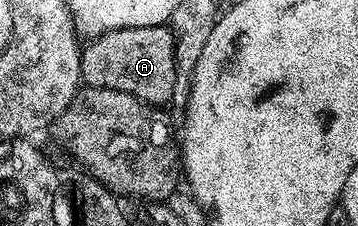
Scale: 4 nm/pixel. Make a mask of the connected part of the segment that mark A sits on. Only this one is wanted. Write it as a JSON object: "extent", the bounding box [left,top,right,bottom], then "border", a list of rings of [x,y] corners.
{"extent":[80,26,176,104],"border":[[[171,26],[123,27],[89,38],[80,52],[80,77],[89,87],[125,91],[143,103],[171,104],[176,84],[176,37]]]}

